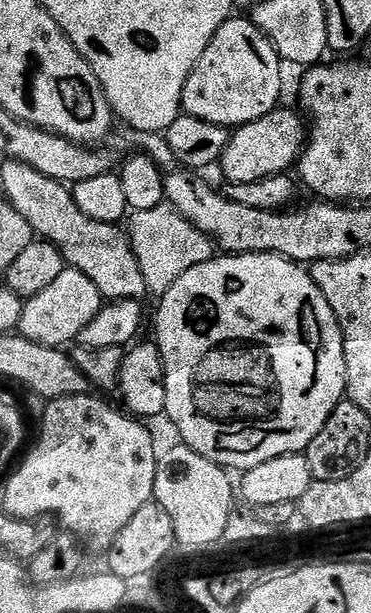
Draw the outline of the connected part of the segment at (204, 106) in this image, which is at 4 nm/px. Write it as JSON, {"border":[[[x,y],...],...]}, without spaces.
{"border":[[[230,16],[215,32],[207,52],[199,56],[199,64],[187,76],[181,109],[204,122],[236,128],[267,116],[278,109],[281,98],[283,63],[271,40],[248,17]]]}

